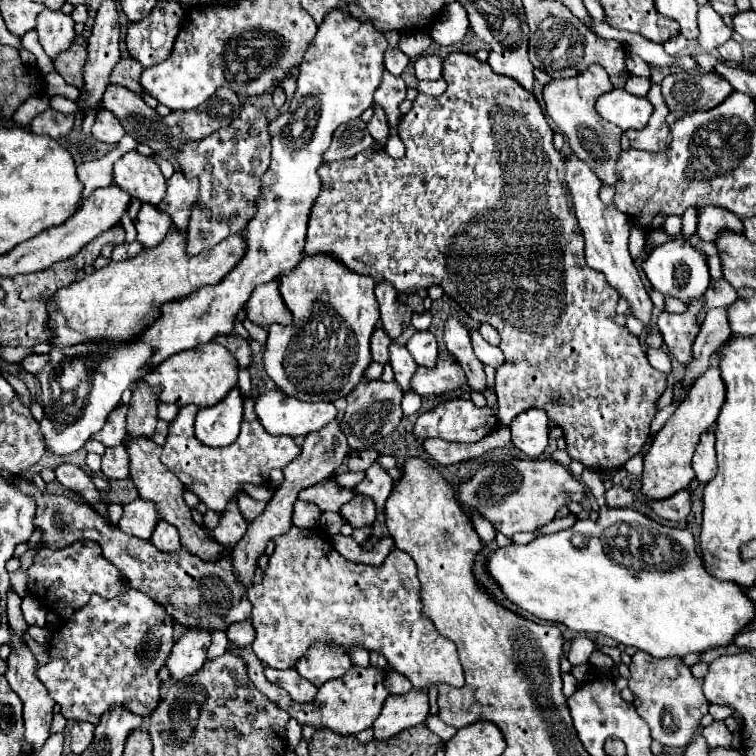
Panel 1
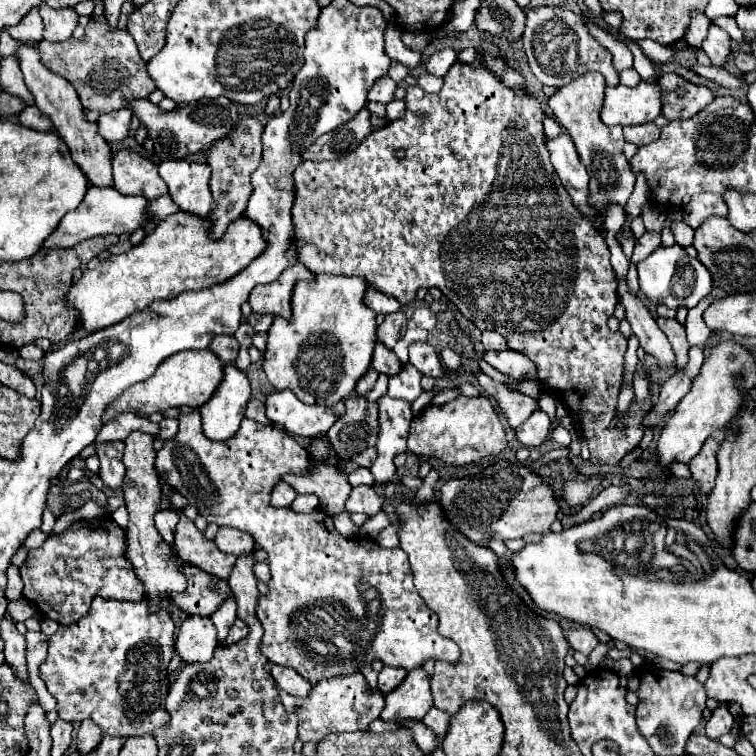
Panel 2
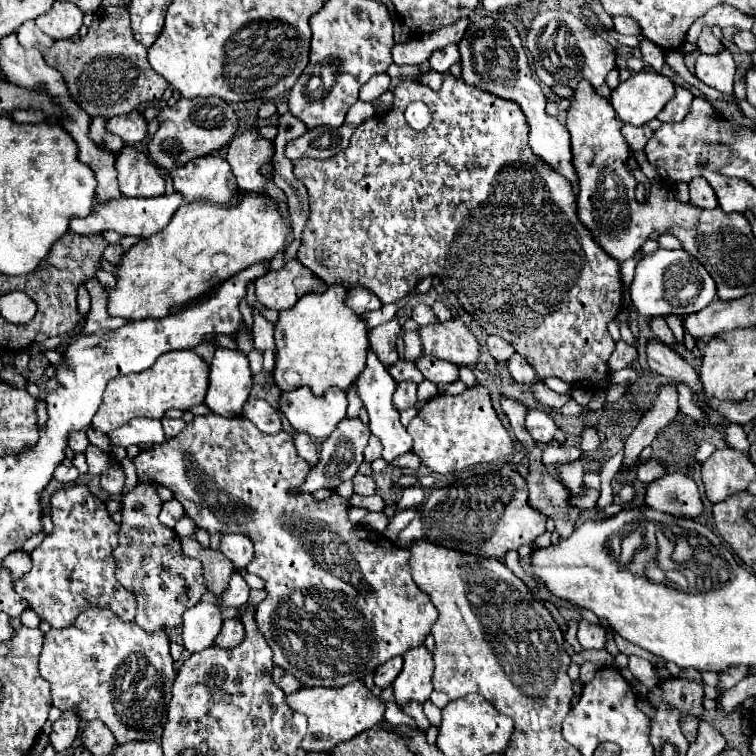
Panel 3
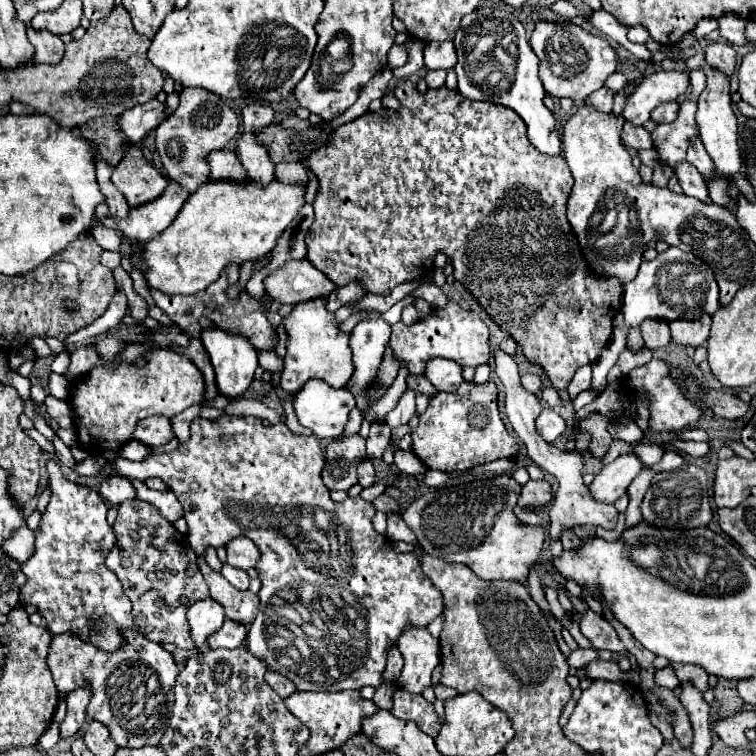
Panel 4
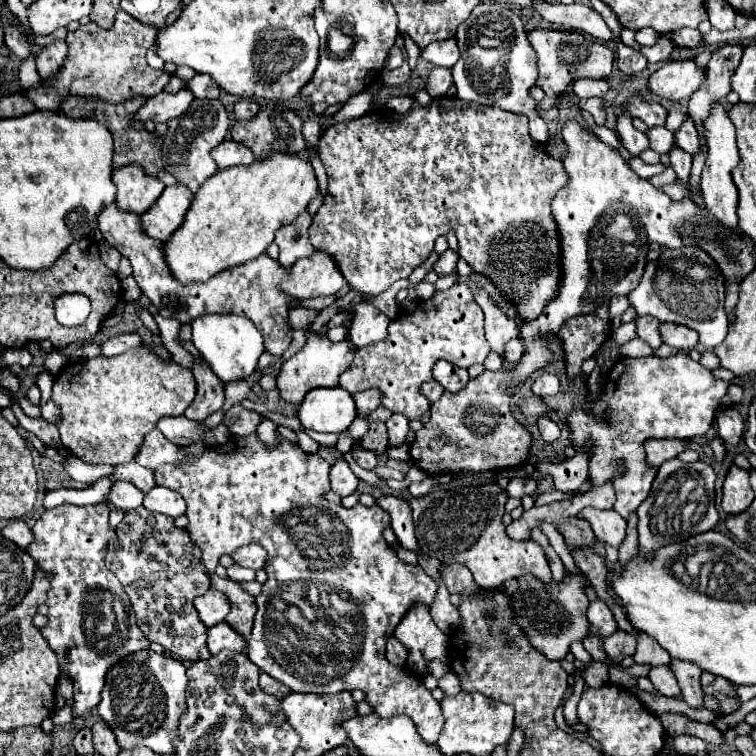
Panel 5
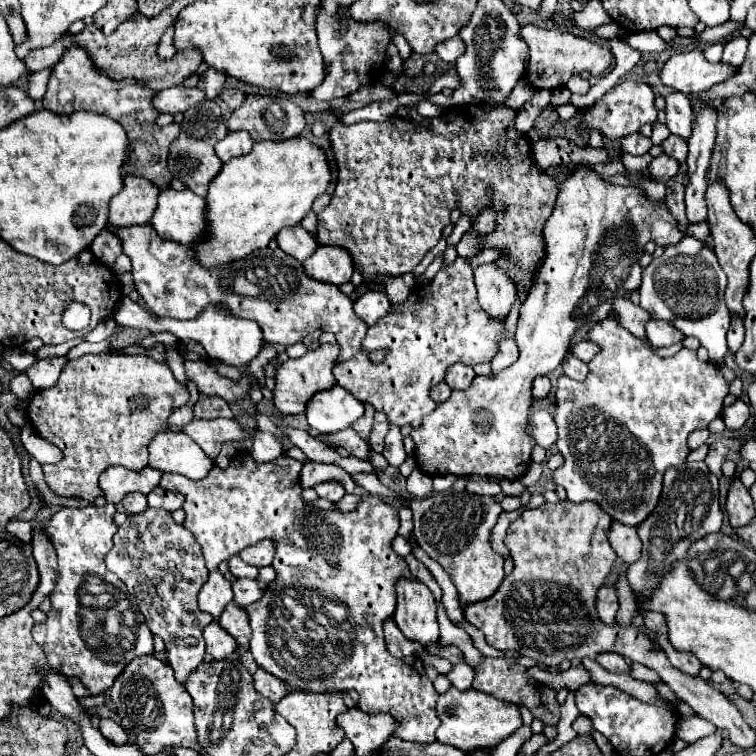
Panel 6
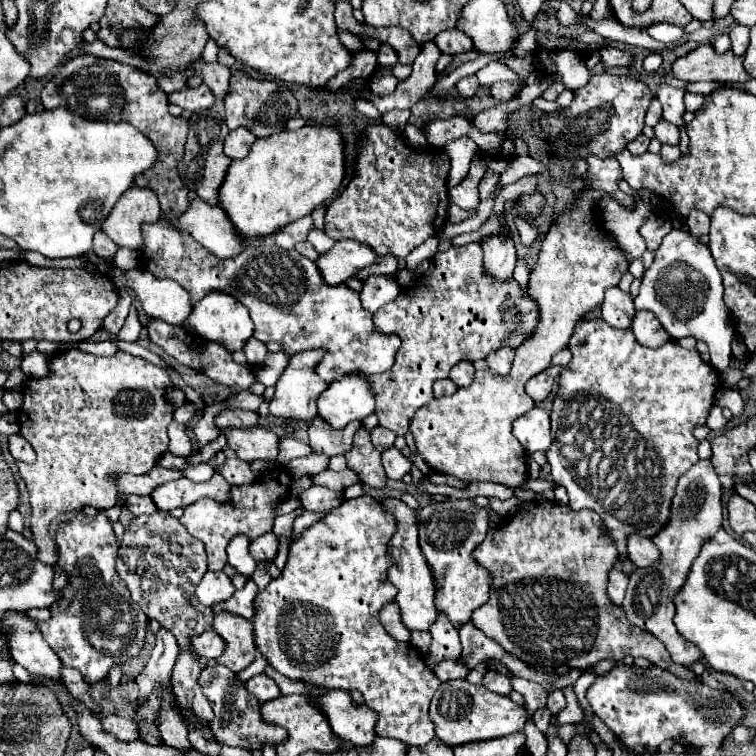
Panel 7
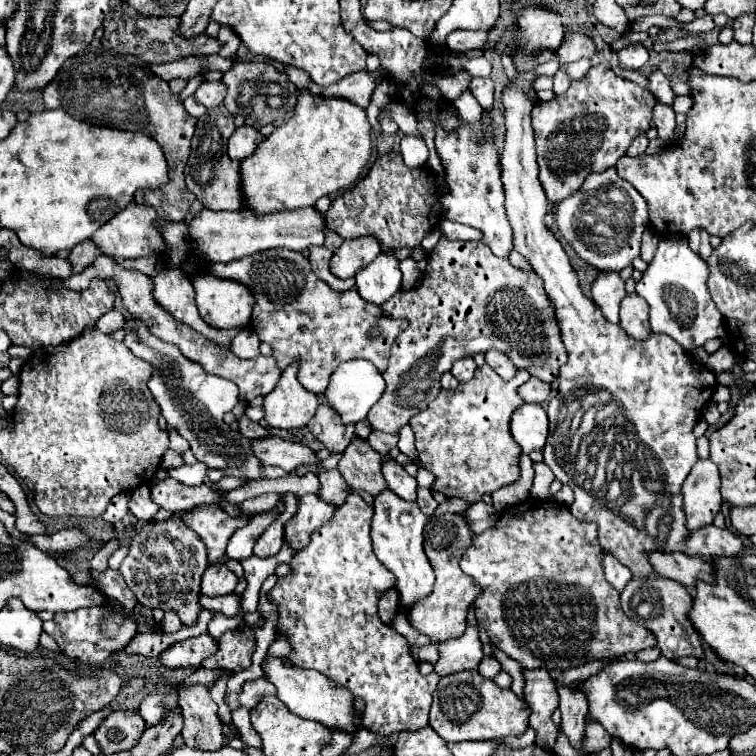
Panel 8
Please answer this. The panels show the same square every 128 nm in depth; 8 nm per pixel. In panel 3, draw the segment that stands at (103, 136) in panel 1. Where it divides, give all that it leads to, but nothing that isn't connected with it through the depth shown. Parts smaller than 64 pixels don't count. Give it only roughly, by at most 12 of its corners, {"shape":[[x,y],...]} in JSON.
{"shape":[[136,110],[106,120],[106,130],[128,144],[146,138],[146,120]]}

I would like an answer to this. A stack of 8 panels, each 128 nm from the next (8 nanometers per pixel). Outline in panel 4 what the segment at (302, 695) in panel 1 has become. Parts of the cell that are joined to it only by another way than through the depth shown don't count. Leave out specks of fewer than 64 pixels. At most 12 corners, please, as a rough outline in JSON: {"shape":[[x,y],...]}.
{"shape":[[268,670],[268,682],[282,698],[296,692],[286,676]]}

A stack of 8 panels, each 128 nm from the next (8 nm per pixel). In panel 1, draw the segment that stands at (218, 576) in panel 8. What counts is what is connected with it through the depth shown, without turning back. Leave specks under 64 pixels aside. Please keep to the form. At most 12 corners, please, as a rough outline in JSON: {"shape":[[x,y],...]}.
{"shape":[[188,630],[164,664],[184,682],[206,662],[210,634]]}

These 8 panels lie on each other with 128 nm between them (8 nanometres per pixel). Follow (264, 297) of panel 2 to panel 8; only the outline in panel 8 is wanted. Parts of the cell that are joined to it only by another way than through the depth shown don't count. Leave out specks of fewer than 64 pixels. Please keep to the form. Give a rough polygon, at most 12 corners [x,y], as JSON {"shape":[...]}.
{"shape":[[372,236],[344,240],[330,260],[336,278],[352,278],[380,254]]}

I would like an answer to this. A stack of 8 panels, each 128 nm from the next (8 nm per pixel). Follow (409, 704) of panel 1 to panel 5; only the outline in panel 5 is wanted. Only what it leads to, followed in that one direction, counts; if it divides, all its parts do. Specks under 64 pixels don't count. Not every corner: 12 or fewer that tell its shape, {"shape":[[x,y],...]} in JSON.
{"shape":[[420,604],[394,636],[408,664],[426,674],[434,658],[448,662],[448,636]]}

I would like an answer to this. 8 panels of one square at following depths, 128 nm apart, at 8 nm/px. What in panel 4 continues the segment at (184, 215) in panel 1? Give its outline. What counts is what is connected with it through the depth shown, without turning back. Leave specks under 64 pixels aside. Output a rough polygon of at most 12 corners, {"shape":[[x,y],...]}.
{"shape":[[216,150],[206,160],[210,180],[246,180],[236,152]]}

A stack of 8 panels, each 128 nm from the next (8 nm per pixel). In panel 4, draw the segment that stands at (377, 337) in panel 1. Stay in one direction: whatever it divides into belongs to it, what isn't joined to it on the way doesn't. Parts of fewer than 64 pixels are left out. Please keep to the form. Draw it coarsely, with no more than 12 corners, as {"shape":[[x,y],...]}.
{"shape":[[408,376],[406,384],[414,392],[426,392],[430,396],[436,390],[430,388],[424,376]]}

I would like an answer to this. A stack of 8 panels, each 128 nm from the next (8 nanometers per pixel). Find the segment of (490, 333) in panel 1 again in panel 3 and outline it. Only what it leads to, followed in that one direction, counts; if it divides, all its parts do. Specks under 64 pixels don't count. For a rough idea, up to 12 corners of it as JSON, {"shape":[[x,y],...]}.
{"shape":[[488,336],[486,348],[496,360],[514,354],[512,344],[498,336]]}

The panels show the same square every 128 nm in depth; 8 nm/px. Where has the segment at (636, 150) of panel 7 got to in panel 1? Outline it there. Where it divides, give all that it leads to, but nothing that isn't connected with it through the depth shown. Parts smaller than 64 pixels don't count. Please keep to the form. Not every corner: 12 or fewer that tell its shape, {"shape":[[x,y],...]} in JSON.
{"shape":[[658,84],[648,100],[654,106],[648,126],[628,130],[636,150],[664,152],[672,142],[668,106]]}

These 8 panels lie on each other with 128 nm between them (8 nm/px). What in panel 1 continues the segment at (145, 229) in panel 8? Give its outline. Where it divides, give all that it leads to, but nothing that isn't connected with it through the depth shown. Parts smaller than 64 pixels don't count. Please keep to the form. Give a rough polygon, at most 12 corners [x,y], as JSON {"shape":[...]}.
{"shape":[[128,152],[114,182],[142,202],[158,204],[166,180],[154,158]]}

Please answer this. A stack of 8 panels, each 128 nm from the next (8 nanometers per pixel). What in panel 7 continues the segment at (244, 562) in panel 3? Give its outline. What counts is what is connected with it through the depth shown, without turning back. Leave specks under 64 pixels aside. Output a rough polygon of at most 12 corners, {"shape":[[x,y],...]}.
{"shape":[[272,532],[250,542],[256,562],[274,560],[278,540]]}

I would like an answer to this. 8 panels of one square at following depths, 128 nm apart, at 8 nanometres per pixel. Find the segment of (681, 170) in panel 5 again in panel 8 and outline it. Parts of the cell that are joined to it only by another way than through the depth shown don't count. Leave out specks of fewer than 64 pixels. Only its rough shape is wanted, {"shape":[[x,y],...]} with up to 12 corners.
{"shape":[[656,102],[652,118],[658,138],[674,136],[674,110]]}

